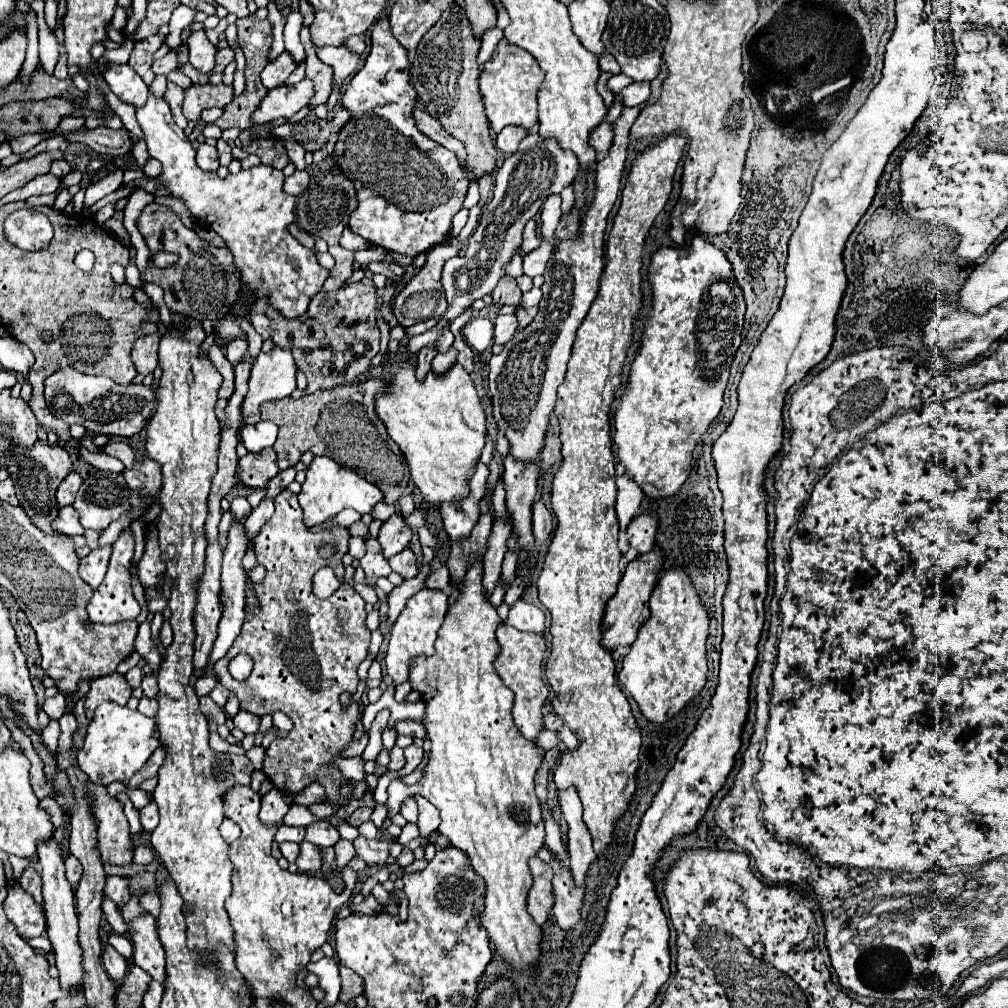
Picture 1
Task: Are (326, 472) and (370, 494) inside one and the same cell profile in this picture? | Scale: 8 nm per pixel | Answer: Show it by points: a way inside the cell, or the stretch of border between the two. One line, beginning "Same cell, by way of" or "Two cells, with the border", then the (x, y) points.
Same cell, by way of (360, 489)

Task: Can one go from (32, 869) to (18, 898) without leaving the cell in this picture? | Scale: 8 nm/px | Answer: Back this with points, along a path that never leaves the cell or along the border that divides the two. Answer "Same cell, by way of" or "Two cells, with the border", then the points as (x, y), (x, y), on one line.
Two cells, with the border (20, 883), (21, 888), (23, 888), (25, 892), (28, 892), (35, 899), (35, 902), (38, 904), (38, 907), (43, 907)

